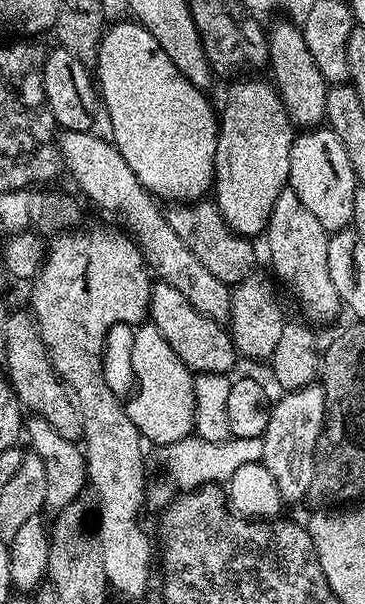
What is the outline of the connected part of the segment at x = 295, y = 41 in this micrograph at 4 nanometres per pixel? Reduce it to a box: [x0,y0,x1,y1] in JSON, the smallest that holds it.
[267,20,329,128]

